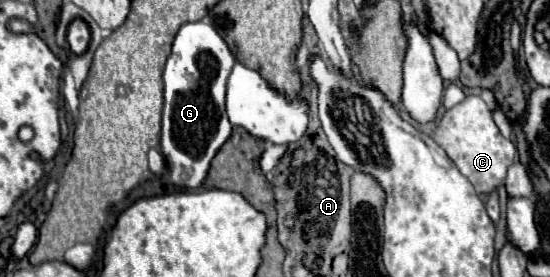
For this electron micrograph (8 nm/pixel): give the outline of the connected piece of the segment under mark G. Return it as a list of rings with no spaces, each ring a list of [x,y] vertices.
[[[206,20],[183,24],[175,34],[171,54],[163,70],[163,130],[161,152],[175,186],[197,188],[209,172],[209,164],[231,134],[225,112],[225,82],[235,58],[213,23]]]

